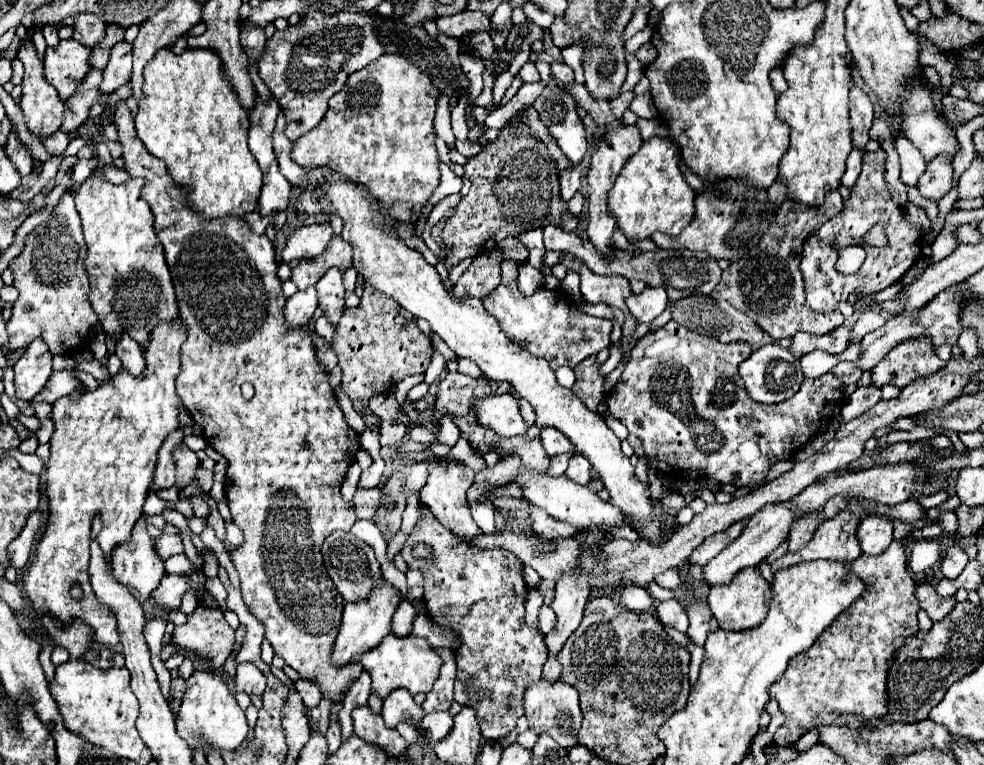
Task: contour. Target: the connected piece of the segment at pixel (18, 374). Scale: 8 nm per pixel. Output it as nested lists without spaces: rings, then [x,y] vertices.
[[[40,339],[32,341],[14,365],[16,399],[30,401],[36,397],[52,375],[52,355],[48,345]]]

